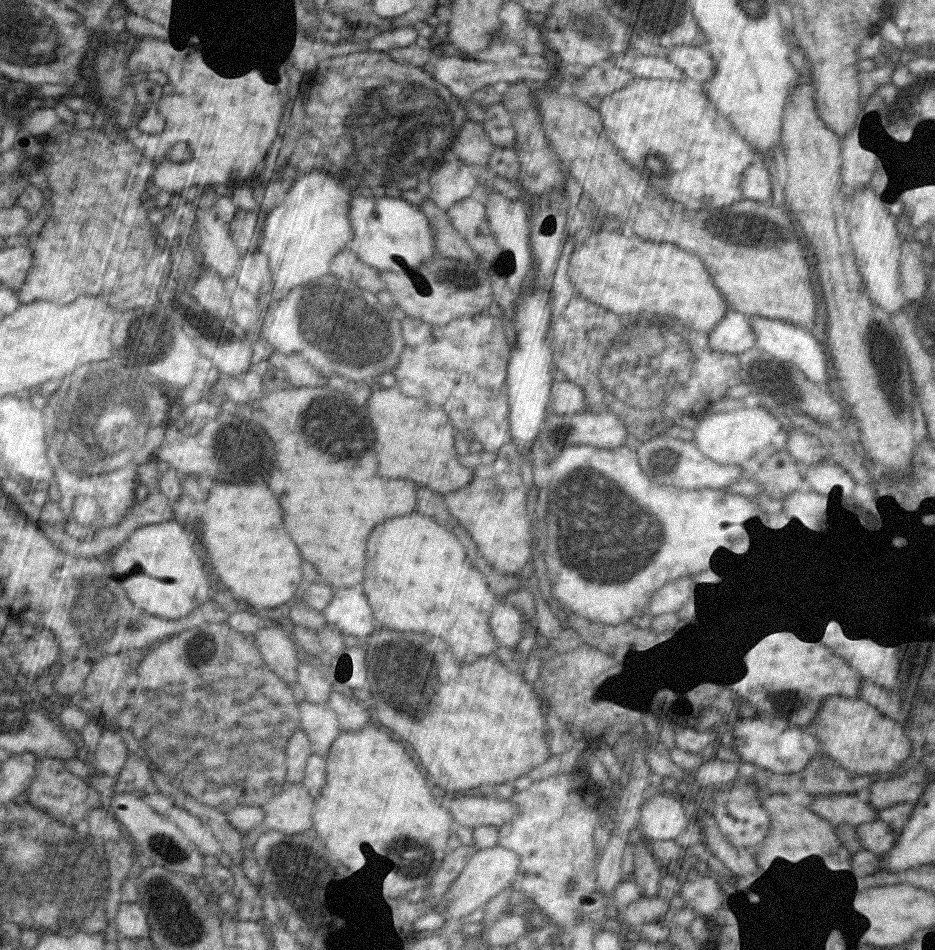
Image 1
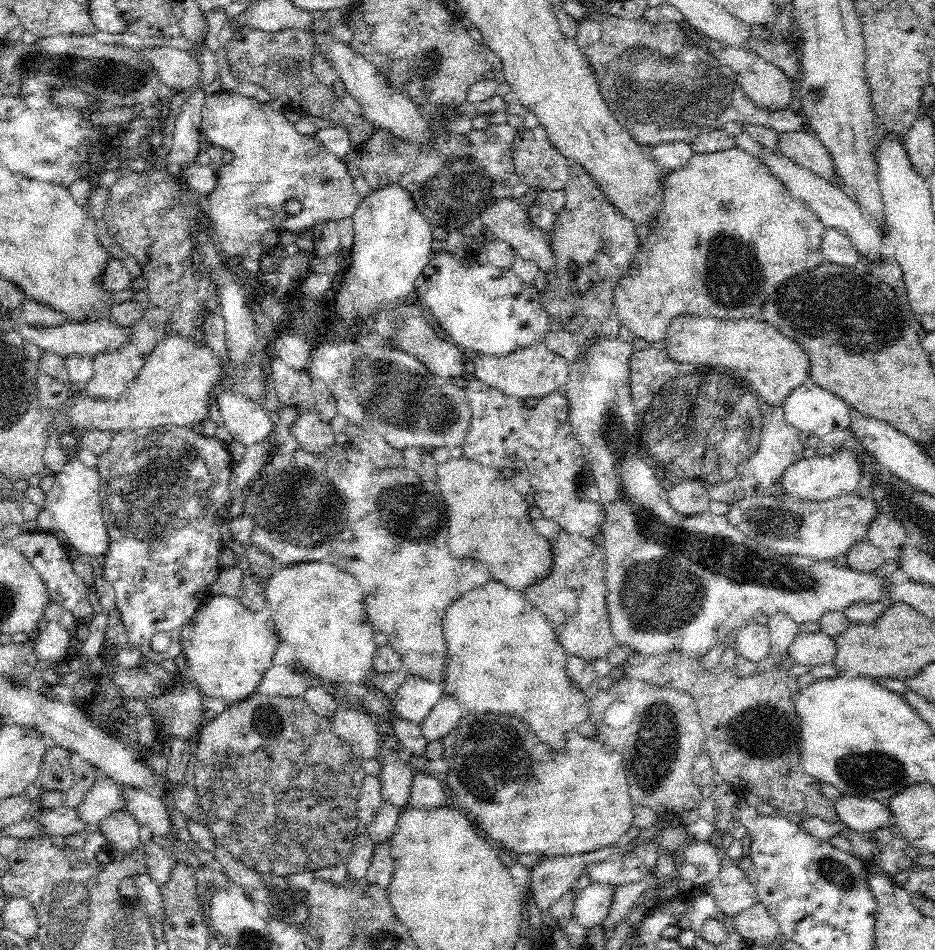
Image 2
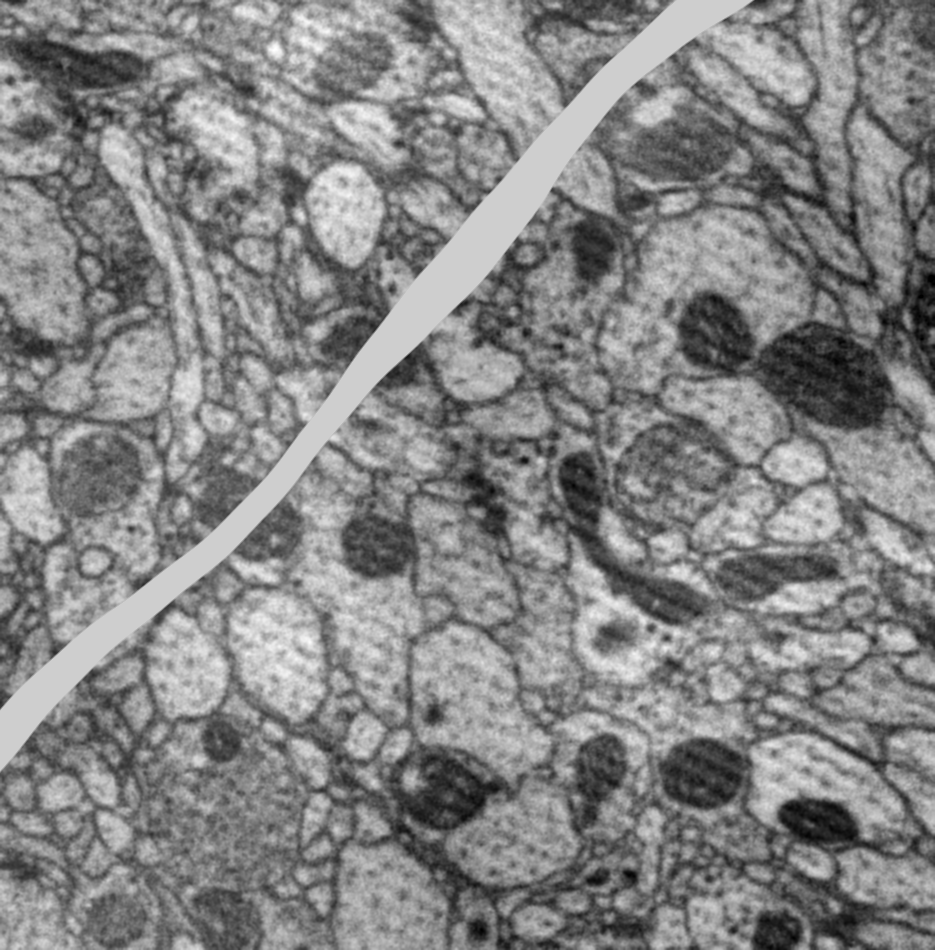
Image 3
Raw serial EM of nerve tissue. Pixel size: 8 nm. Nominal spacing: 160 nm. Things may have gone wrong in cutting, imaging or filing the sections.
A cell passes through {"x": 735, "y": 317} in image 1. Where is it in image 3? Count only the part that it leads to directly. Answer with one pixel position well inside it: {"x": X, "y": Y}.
{"x": 798, "y": 461}

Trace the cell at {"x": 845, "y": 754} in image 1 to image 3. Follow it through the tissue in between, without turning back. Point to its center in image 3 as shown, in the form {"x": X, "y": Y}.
{"x": 868, "y": 878}

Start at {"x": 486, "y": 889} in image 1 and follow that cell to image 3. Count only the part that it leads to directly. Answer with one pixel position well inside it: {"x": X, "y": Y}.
{"x": 531, "y": 924}

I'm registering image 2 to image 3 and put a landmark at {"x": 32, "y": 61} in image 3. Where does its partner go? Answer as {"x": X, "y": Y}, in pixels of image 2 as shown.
{"x": 60, "y": 76}

